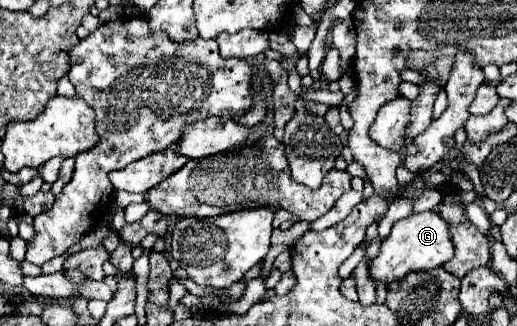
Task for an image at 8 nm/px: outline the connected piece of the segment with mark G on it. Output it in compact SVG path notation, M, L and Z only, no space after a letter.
M424 211L424 213L416 213L394 223L390 237L382 241L378 257L370 261L368 275L376 285L378 283L388 285L388 283L404 279L404 275L412 271L436 269L444 265L448 259L452 259L452 255L454 255L454 245L450 241L450 231L448 231L446 221L434 211Z

